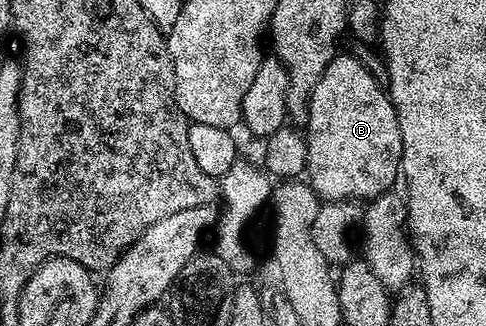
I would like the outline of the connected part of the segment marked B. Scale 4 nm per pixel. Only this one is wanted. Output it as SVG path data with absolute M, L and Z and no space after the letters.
M337 53L326 65L308 102L306 182L324 201L371 201L397 186L402 133L385 88L355 54Z

